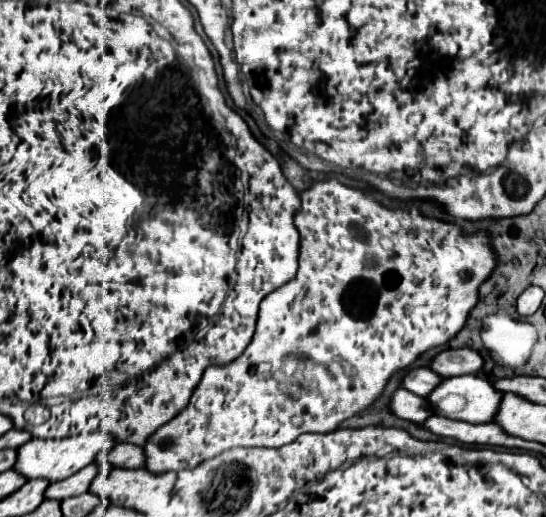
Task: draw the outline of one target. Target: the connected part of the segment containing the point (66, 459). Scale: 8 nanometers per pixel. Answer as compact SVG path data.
M84 432L78 436L68 436L66 440L42 440L42 438L32 438L30 442L26 442L24 446L18 448L18 462L16 462L16 470L20 474L24 474L28 480L34 478L46 478L50 482L58 482L64 480L72 474L76 474L78 470L82 470L84 466L92 464L96 460L96 454L100 452L108 452L116 446L118 442L112 440L110 434L106 432Z

